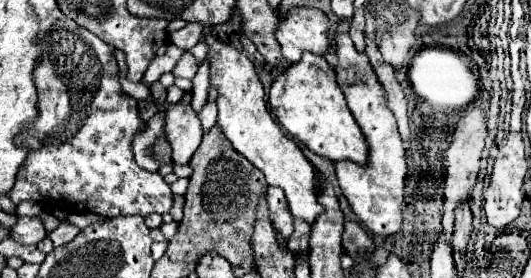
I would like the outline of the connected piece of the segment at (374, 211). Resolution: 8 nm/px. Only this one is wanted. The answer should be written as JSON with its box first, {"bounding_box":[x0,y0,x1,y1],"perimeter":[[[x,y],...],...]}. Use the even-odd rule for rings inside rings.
{"bounding_box":[336,19,406,237],"perimeter":[[[344,19],[338,23],[336,27],[336,57],[338,57],[338,65],[336,65],[336,83],[342,89],[348,107],[356,119],[356,123],[360,125],[366,143],[368,143],[368,161],[364,165],[358,165],[354,161],[336,161],[336,177],[340,183],[340,189],[344,193],[344,197],[348,199],[352,211],[360,217],[360,221],[374,233],[380,237],[388,237],[398,233],[400,225],[402,225],[402,201],[404,201],[404,177],[406,177],[406,151],[404,151],[404,143],[400,139],[398,127],[396,127],[396,119],[392,115],[392,111],[386,105],[386,91],[382,87],[382,83],[378,81],[368,55],[356,51],[350,35],[348,35],[348,27],[350,21]]]}

